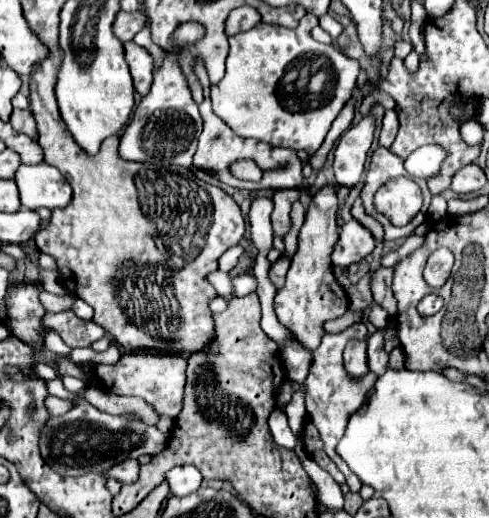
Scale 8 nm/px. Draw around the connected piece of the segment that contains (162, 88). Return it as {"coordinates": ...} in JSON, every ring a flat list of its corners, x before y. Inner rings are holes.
{"coordinates":[[197,21,181,23,171,37,171,49,165,49,165,59,159,69,153,71,151,91,141,99,137,111,133,113,129,125,119,143,119,155,127,161,165,161,169,165,179,165,189,169,193,165,193,153,197,149,197,139,201,135,201,115,197,103,191,97,191,89,185,73,179,69,179,49,183,45,195,45,205,37,205,27]]}

